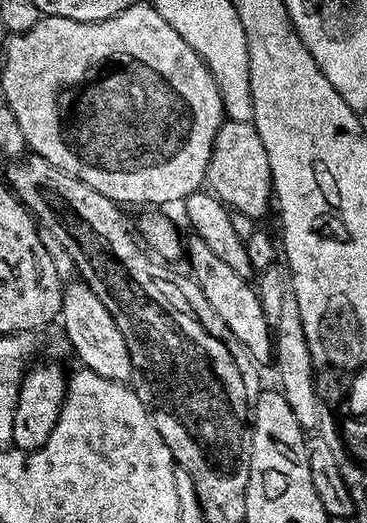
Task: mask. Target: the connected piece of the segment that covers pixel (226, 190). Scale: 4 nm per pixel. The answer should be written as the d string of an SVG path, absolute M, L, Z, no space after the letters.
M225 119L224 125L220 127L214 138L206 184L212 195L217 196L229 209L241 211L242 214L248 215L255 222L260 222L263 216L267 214L268 203L271 205L274 200L270 158L266 158L266 146L262 146L262 138L251 120L238 122L237 120Z

